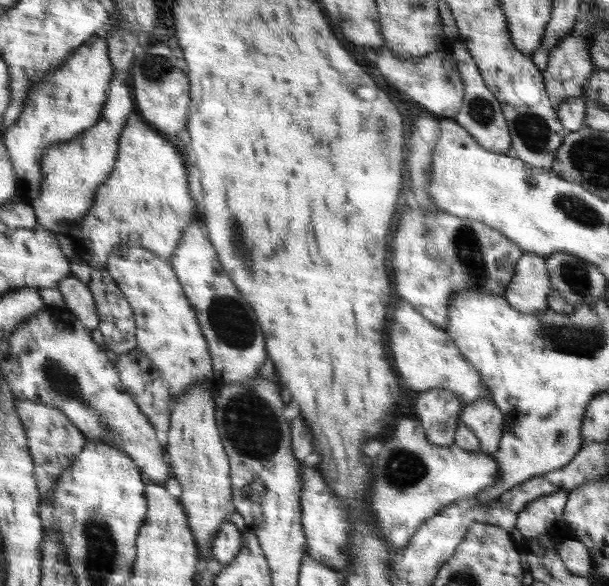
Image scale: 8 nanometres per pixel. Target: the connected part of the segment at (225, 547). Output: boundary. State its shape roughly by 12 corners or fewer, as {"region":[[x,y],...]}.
{"region":[[222,521],[211,542],[212,557],[224,566],[241,548],[242,532]]}

